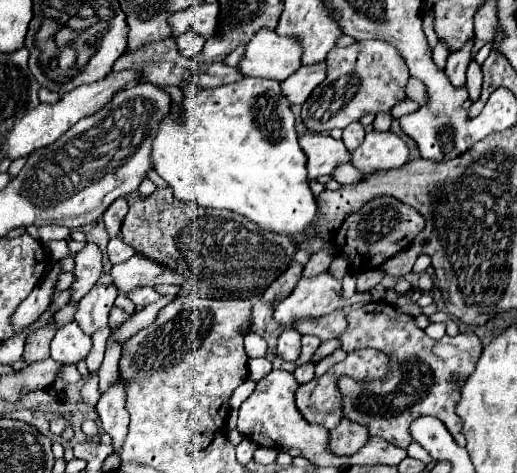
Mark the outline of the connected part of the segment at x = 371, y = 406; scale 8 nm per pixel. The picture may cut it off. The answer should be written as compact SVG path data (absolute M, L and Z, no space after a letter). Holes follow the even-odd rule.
M372 301L360 309L350 311L346 315L346 321L348 327L338 337L340 349L350 353L356 349L374 347L388 355L390 373L376 381L340 377L338 387L342 395L344 417L354 423L366 425L370 435L378 435L400 449L408 449L408 445L412 443L412 437L408 435L410 423L420 415L434 415L446 425L454 441L464 447L466 439L462 435L462 419L456 415L460 393L452 391L452 383L454 377L470 375L474 371L482 353L480 339L474 333L462 333L456 337L444 335L440 341L434 341L416 327L412 315L384 301ZM396 395L410 395L410 405L406 409L400 409L396 405Z

